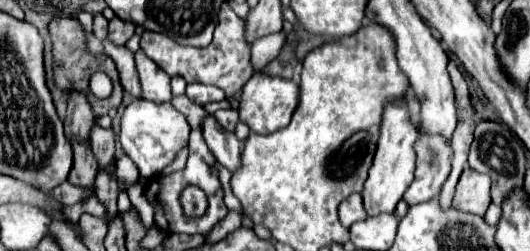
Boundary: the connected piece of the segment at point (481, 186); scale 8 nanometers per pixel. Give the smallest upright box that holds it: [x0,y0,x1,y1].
[452,169,490,215]

